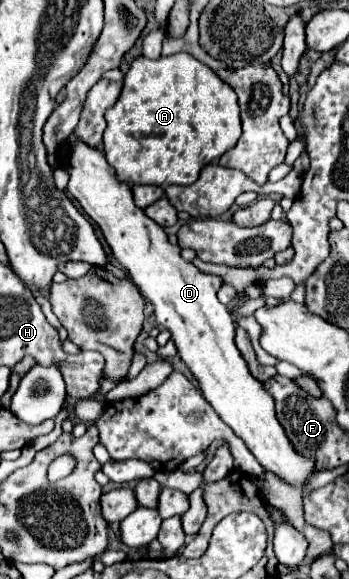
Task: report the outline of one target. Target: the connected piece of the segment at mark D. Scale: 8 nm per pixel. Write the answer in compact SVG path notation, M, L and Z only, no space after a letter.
M76 143L76 147L72 147L72 157L68 159L68 173L70 181L66 191L80 203L86 215L98 223L114 257L128 269L136 287L154 303L156 321L172 333L180 357L200 383L204 399L246 443L264 471L274 473L288 485L304 489L304 483L316 473L316 461L302 457L292 447L276 419L272 395L250 375L234 345L236 325L230 311L216 297L224 281L218 275L202 273L180 257L180 247L170 245L164 229L134 205L130 185L116 179L116 171L106 163L100 149Z

